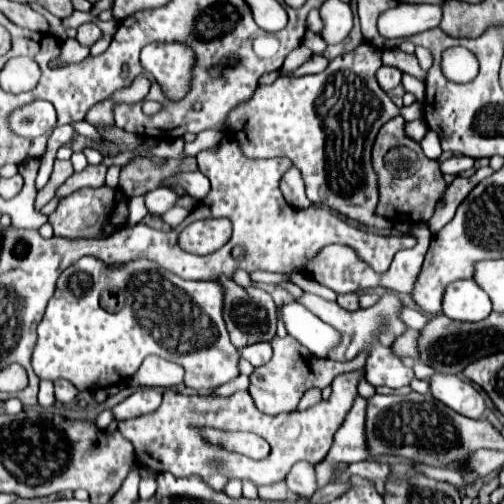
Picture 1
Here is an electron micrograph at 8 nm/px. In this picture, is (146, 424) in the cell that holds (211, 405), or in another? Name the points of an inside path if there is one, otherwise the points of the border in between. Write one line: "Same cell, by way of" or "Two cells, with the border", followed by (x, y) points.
Same cell, by way of (200, 406)

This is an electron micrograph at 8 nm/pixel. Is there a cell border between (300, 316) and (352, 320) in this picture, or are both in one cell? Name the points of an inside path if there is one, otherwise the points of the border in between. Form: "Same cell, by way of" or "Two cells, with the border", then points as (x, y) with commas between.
Two cells, with the border (297, 301), (304, 305), (304, 307), (307, 307), (324, 323), (331, 325), (340, 334), (339, 345), (329, 352), (327, 358)

